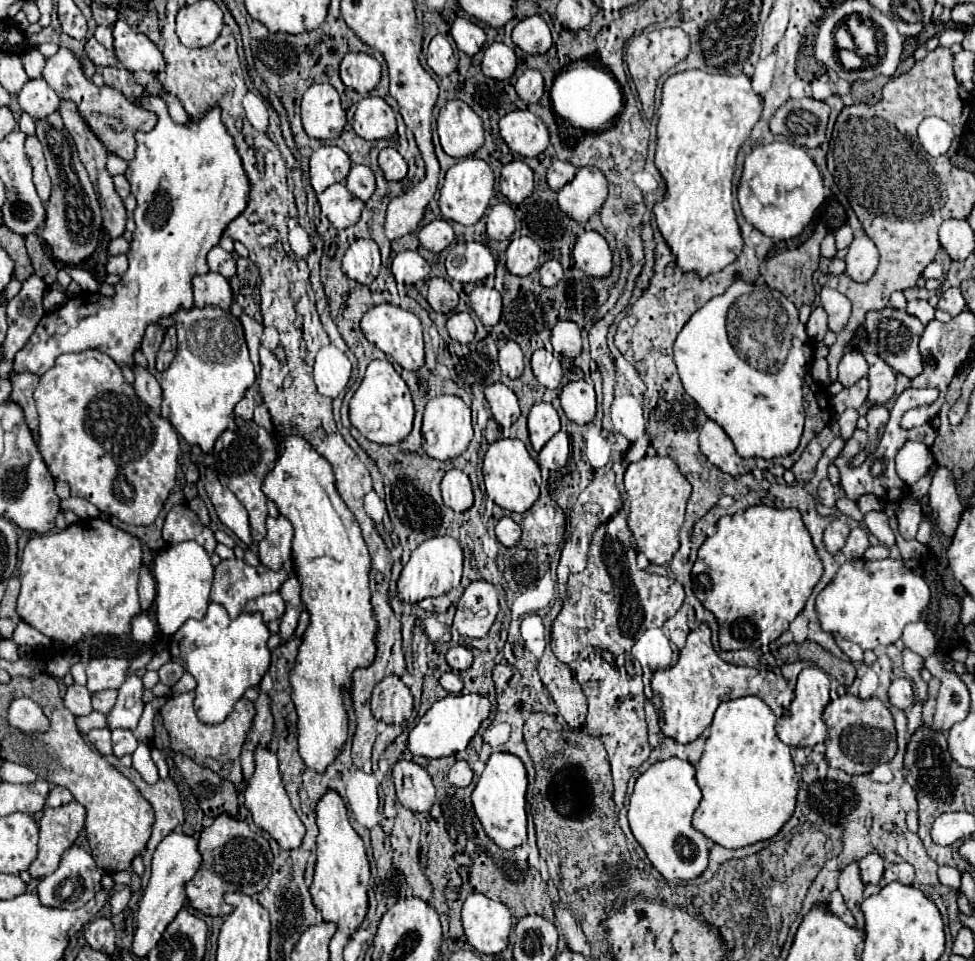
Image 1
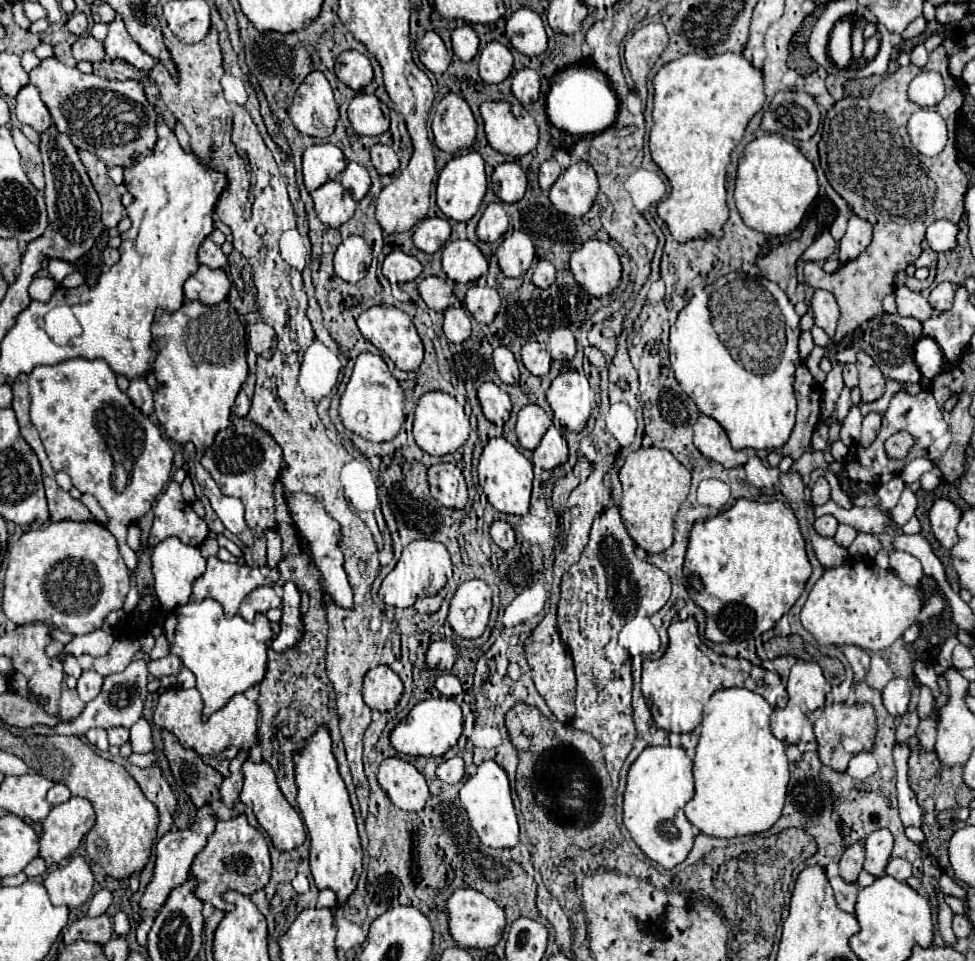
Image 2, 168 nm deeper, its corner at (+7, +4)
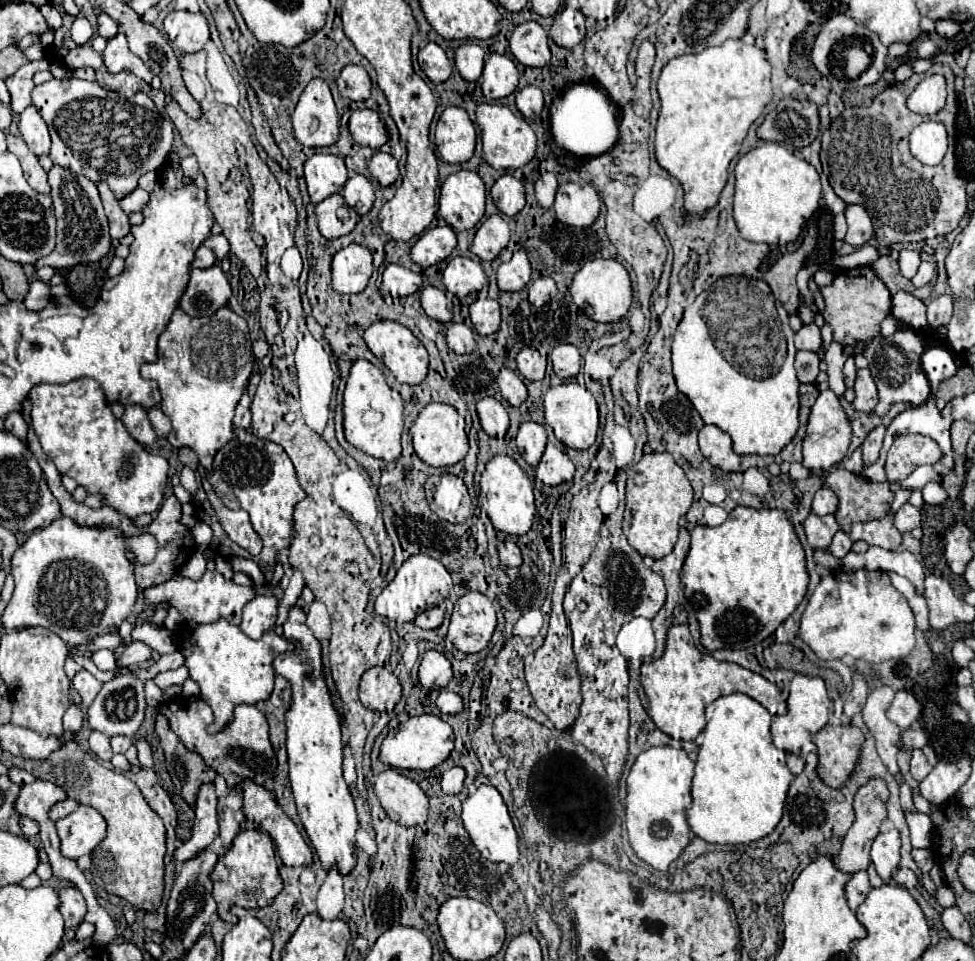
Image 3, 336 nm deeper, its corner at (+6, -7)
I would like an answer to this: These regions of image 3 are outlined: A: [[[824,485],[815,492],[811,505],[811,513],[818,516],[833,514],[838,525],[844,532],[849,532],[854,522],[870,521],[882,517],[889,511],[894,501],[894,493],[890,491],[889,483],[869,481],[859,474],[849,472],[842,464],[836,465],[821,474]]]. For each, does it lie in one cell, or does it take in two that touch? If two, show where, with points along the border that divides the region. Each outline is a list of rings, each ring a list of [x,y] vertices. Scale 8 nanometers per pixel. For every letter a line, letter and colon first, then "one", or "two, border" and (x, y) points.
A: two, border (824, 484), (830, 488), (837, 498), (837, 507), (834, 514)

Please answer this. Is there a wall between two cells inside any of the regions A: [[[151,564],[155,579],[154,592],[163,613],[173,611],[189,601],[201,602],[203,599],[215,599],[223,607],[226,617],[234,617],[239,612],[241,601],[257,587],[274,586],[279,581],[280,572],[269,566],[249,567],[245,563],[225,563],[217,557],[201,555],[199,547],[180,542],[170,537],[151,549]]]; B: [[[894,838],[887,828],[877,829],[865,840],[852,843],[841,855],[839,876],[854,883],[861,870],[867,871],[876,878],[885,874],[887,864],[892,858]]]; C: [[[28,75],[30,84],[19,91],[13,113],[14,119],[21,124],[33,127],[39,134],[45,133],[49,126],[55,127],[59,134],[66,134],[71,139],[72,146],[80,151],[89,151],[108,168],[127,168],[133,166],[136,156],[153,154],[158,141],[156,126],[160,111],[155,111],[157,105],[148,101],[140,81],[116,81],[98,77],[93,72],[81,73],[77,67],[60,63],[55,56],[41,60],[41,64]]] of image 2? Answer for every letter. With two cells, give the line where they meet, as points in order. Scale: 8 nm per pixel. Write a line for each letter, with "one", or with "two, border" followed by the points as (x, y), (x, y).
A: two, border (206, 558), (204, 571), (191, 584), (189, 597), (191, 600)
B: two, border (864, 840), (864, 855), (863, 869)
C: two, border (30, 84), (38, 91), (40, 100), (48, 110), (52, 125)

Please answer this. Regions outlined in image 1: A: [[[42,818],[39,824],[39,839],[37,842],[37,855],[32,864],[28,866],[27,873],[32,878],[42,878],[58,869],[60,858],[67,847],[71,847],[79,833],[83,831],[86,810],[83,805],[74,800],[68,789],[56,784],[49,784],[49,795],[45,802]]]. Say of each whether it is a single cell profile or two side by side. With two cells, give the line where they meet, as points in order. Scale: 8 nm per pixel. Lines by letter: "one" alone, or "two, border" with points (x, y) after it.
A: two, border (73, 800), (60, 806), (45, 808)

